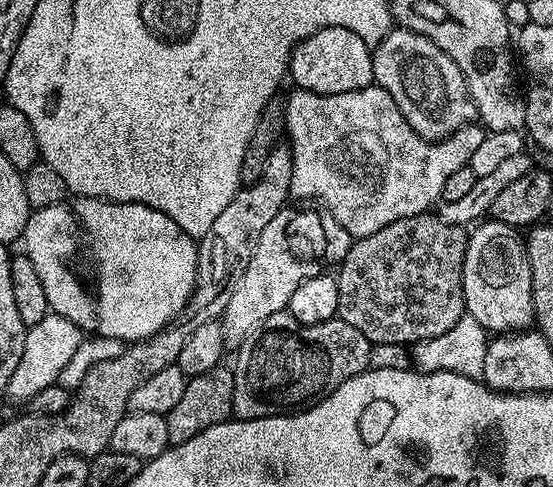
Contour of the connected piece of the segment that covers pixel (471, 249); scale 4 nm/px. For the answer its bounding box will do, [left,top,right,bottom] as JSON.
[462,220,534,335]

